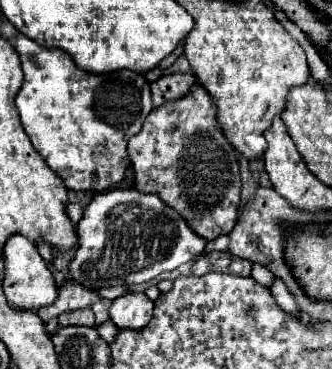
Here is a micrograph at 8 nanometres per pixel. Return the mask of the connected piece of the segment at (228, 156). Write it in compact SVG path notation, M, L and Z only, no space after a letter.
M195 84L187 96L171 102L163 102L155 108L143 124L143 130L129 140L129 156L135 170L135 188L141 192L155 192L163 202L173 206L189 224L189 228L205 238L215 240L223 234L229 234L237 222L239 212L239 192L241 192L241 176L239 176L239 154L229 146L221 126L215 120L215 104L207 90L201 84Z

